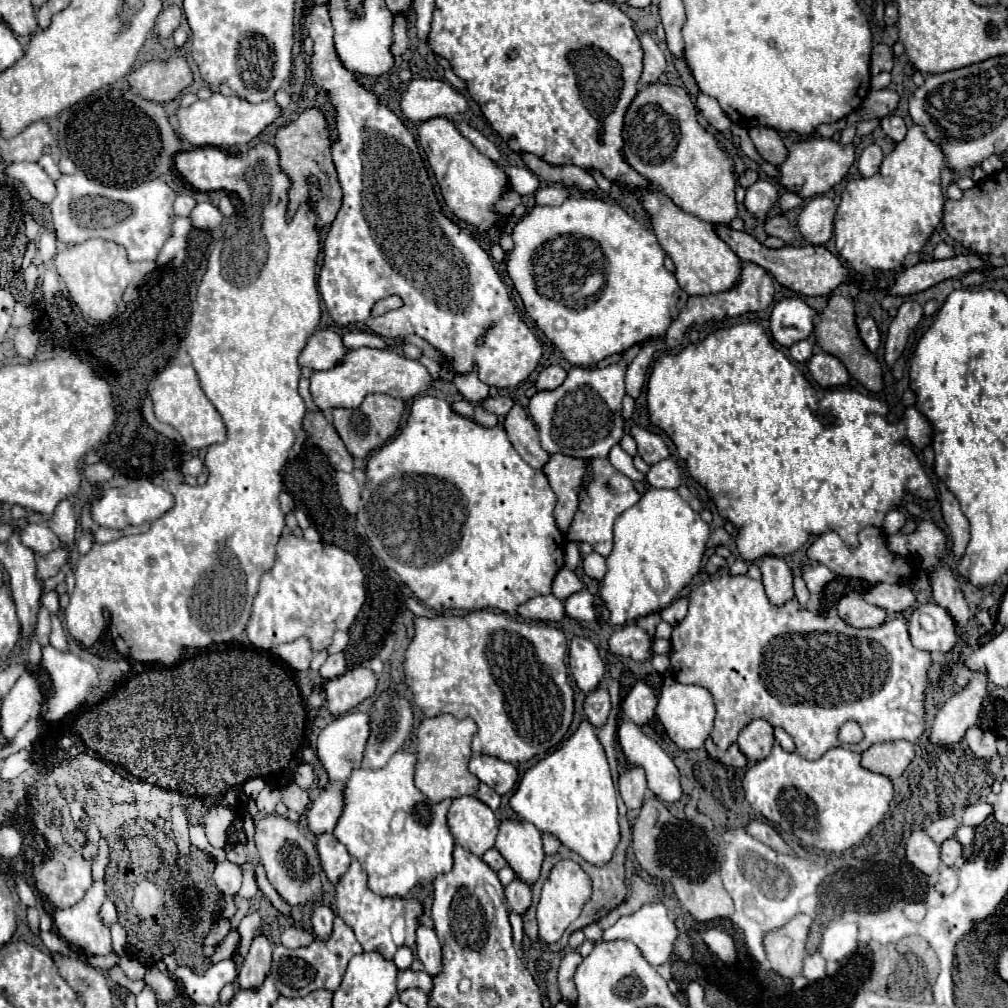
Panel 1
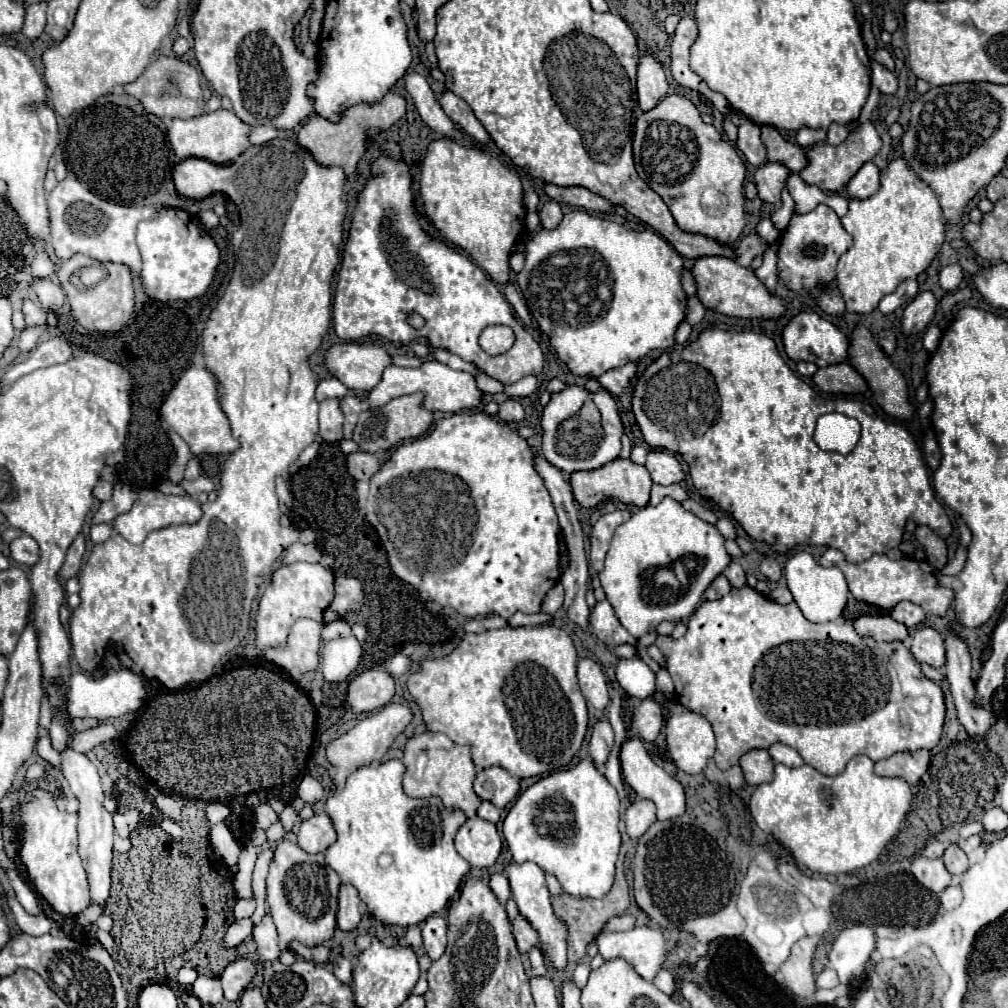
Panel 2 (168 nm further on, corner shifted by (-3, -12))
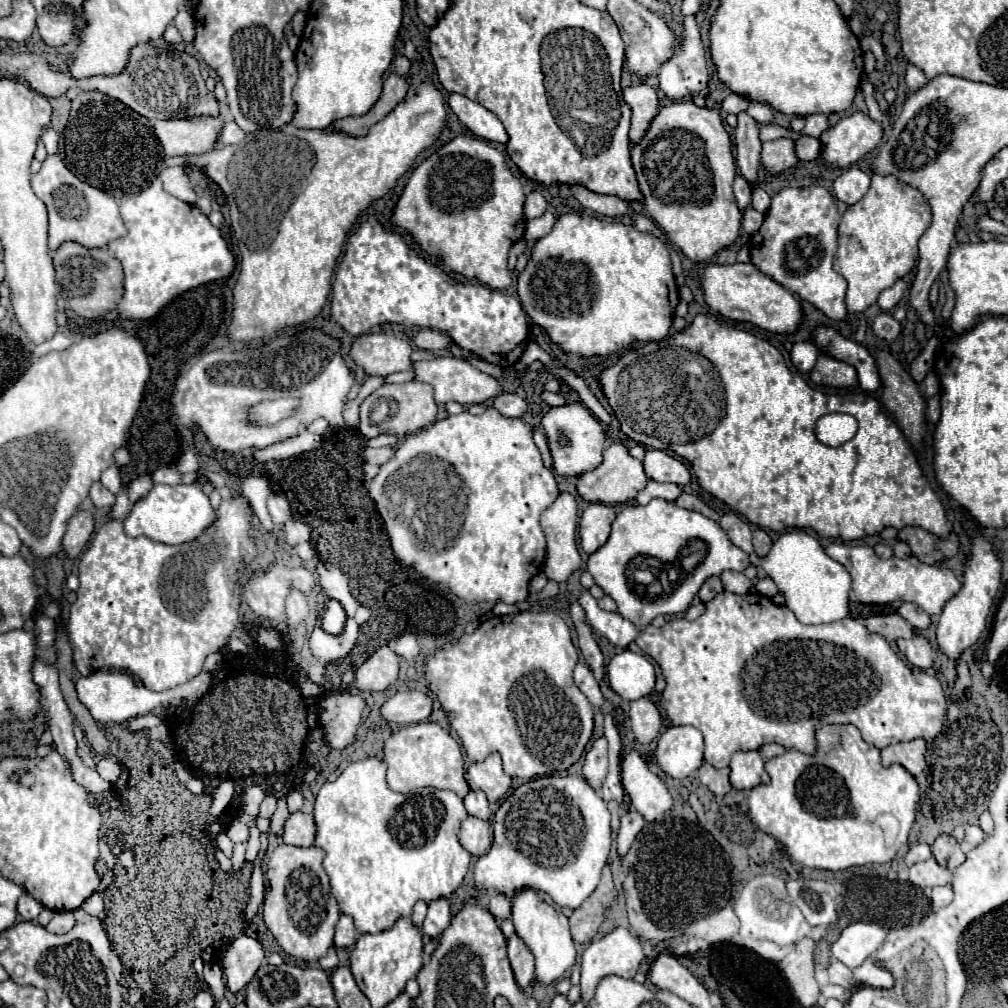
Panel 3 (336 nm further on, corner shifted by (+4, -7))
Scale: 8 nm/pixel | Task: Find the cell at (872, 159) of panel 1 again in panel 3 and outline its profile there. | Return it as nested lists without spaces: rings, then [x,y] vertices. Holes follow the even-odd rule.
[[[848,168],[834,180],[834,196],[848,206],[862,200],[868,188],[870,188],[870,176],[858,168]]]

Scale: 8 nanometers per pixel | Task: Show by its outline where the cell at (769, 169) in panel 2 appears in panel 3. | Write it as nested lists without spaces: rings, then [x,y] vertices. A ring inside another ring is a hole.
[[[778,138],[772,142],[764,142],[762,148],[762,166],[770,172],[782,172],[792,168],[798,162],[794,140],[792,138]]]

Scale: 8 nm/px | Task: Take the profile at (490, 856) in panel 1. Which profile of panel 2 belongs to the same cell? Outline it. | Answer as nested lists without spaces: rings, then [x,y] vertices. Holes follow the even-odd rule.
[[[491,873],[491,879],[489,879],[489,887],[493,889],[493,893],[497,895],[497,899],[501,903],[505,903],[511,895],[511,889],[509,889],[509,881],[503,873]]]

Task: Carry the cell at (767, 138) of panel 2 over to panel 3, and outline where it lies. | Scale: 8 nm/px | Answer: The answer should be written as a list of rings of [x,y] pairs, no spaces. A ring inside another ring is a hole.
[[[798,136],[796,138],[796,154],[798,160],[816,160],[822,152],[822,144],[814,136]]]

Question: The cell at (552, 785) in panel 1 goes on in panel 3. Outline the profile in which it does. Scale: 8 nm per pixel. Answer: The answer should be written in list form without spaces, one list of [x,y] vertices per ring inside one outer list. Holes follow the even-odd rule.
[[[544,776],[518,786],[492,822],[492,848],[474,866],[474,886],[514,898],[520,890],[546,892],[564,908],[578,908],[598,886],[610,854],[610,812],[582,776]]]

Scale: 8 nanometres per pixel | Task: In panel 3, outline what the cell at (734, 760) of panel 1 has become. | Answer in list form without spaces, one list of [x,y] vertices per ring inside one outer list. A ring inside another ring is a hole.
[[[704,762],[704,764],[700,766],[700,770],[698,770],[700,782],[702,782],[710,792],[714,792],[716,796],[724,796],[724,794],[728,794],[728,792],[732,790],[728,774],[730,774],[728,768],[716,770],[716,768],[712,768],[712,766],[706,764],[706,762]]]

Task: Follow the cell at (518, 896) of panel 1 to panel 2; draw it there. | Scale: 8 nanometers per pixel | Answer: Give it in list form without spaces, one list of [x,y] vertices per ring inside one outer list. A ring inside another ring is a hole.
[[[517,915],[513,919],[513,935],[515,935],[515,941],[517,941],[517,947],[523,955],[527,955],[529,949],[533,949],[539,941],[537,937],[537,931],[531,927],[531,923],[523,917],[523,915]]]

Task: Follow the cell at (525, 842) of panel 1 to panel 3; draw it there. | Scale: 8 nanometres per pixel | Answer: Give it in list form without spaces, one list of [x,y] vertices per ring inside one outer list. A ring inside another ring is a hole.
[[[524,890],[516,894],[512,900],[512,920],[516,926],[516,934],[524,940],[526,948],[534,954],[536,966],[534,966],[534,980],[532,984],[552,984],[564,976],[566,970],[570,970],[576,962],[576,948],[574,940],[568,930],[568,918],[554,910],[548,904],[542,904],[538,900],[538,894],[534,890]]]

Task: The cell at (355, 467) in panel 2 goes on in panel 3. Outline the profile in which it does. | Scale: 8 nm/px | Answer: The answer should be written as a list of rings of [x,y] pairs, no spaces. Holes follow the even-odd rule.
[[[382,446],[382,448],[366,448],[362,458],[364,462],[370,462],[370,464],[386,464],[392,456],[394,456],[394,446]]]

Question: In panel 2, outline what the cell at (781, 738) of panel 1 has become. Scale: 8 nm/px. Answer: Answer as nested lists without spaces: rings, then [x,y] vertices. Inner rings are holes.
[[[773,743],[769,747],[769,753],[771,753],[775,763],[783,763],[787,767],[801,767],[801,765],[805,765],[801,755],[795,749],[791,749],[791,747],[783,745],[783,743]]]

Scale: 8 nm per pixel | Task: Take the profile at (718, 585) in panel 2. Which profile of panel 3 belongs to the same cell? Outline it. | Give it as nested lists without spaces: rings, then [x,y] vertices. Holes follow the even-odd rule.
[[[708,578],[704,584],[702,584],[702,588],[700,588],[700,600],[702,602],[708,602],[708,600],[712,600],[716,594],[720,594],[724,588],[722,588],[722,582],[720,582],[720,578]]]

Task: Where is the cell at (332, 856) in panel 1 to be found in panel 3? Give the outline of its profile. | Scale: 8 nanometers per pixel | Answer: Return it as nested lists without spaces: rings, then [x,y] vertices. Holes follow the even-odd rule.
[[[342,914],[336,926],[336,934],[334,934],[334,948],[352,948],[356,938],[358,938],[358,932],[354,928],[352,918]]]

